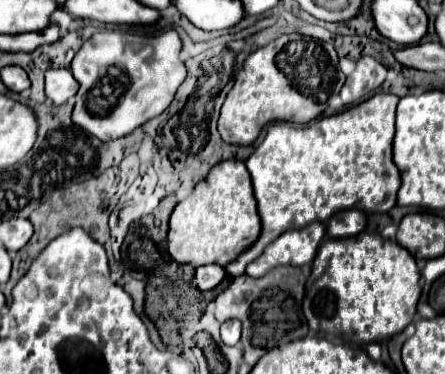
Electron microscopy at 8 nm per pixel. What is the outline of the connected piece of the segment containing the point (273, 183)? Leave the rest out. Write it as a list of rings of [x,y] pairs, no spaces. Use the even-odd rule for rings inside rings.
[[[375,94],[375,96],[371,96],[369,100],[365,100],[365,102],[357,104],[357,106],[353,106],[353,108],[349,108],[349,110],[345,110],[345,112],[341,112],[341,114],[321,118],[321,120],[317,120],[317,122],[313,122],[313,124],[309,124],[309,126],[303,126],[303,128],[295,128],[295,126],[291,126],[291,124],[273,124],[273,126],[269,126],[265,140],[259,144],[259,148],[257,148],[257,150],[247,158],[247,162],[245,162],[245,164],[247,164],[247,170],[249,170],[249,174],[251,174],[251,180],[253,180],[255,200],[257,200],[257,206],[259,206],[261,234],[259,234],[259,238],[253,242],[253,246],[249,246],[247,250],[243,250],[243,252],[233,260],[233,262],[229,262],[229,264],[225,266],[227,276],[241,276],[241,274],[245,272],[247,264],[249,264],[249,262],[253,262],[255,258],[259,258],[259,256],[261,256],[261,252],[263,252],[263,248],[265,248],[269,242],[273,242],[277,236],[281,236],[283,232],[287,232],[287,230],[303,228],[303,226],[307,226],[307,224],[311,224],[311,222],[315,222],[315,220],[325,222],[331,214],[335,214],[335,212],[339,212],[339,210],[357,208],[357,210],[363,210],[363,212],[389,212],[389,210],[395,206],[397,190],[399,190],[399,184],[401,184],[401,180],[399,180],[399,170],[397,170],[397,166],[395,166],[395,162],[393,162],[395,108],[397,108],[397,102],[399,102],[399,98],[397,98],[395,94]]]

